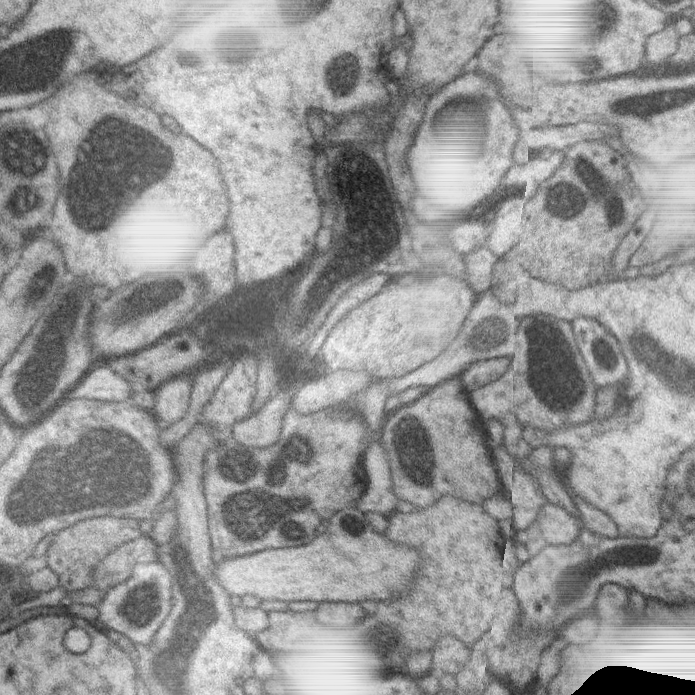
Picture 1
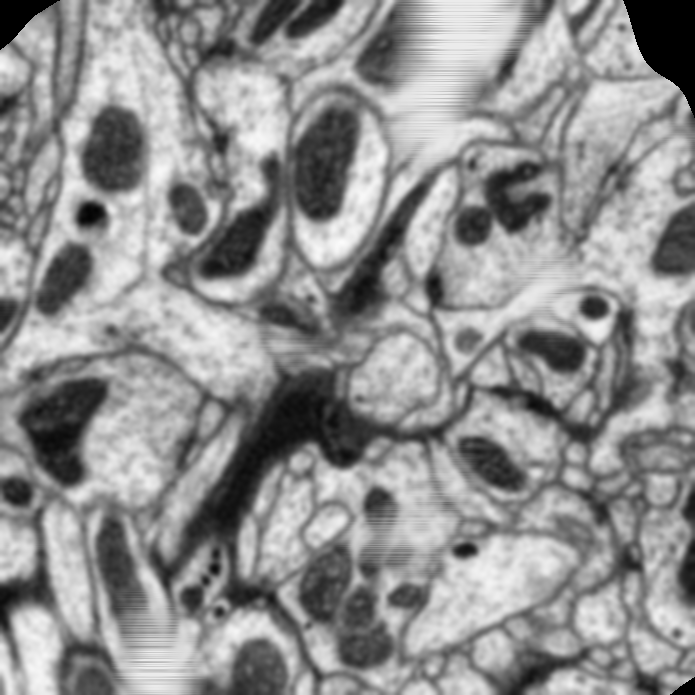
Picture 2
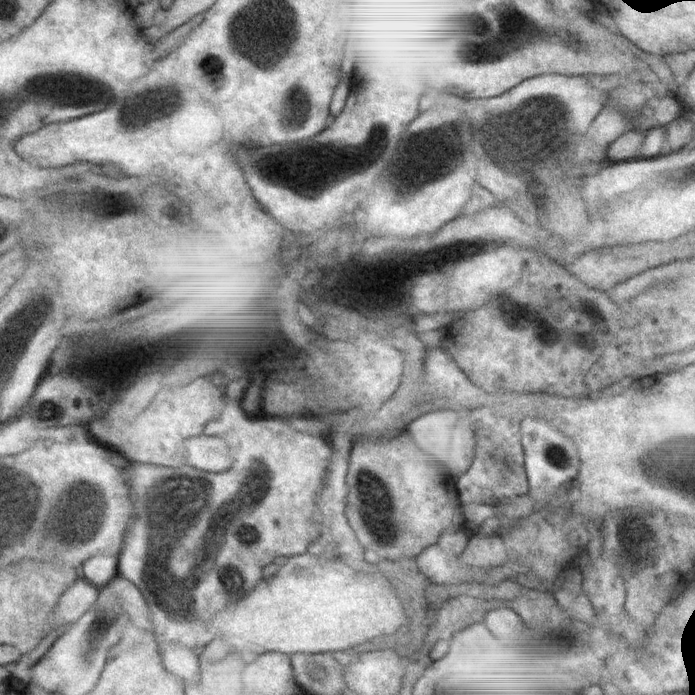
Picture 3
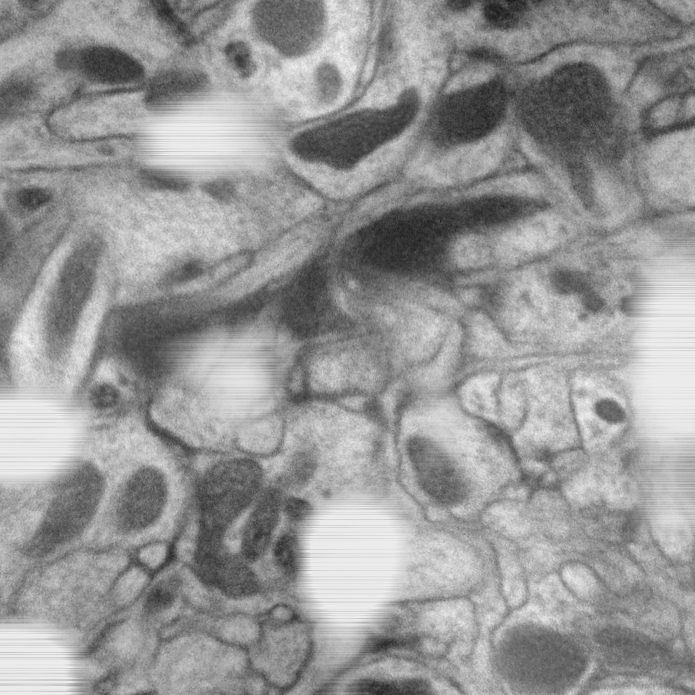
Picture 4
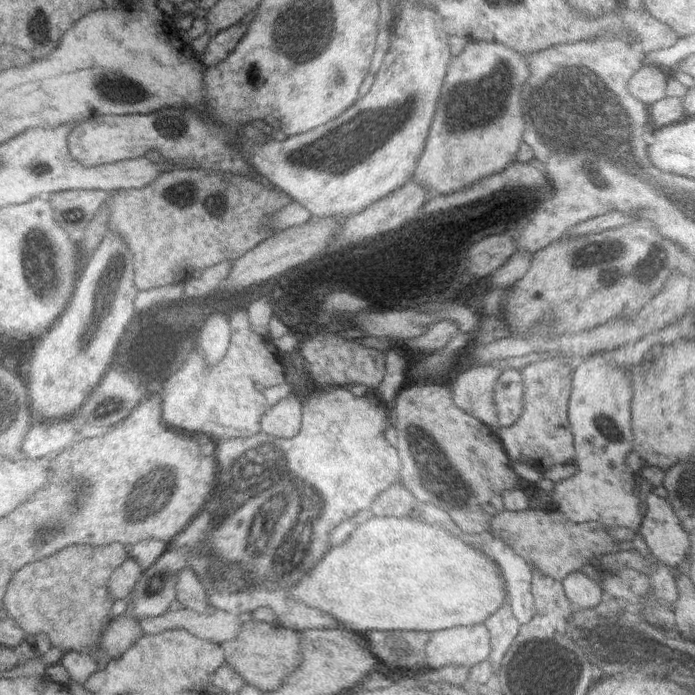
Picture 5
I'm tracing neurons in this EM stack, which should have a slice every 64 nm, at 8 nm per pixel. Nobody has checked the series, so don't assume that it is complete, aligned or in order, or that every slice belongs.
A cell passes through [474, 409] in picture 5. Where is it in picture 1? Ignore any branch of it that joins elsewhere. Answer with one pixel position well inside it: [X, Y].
[477, 375]

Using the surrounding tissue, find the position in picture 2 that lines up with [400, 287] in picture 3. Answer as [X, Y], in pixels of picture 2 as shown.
[378, 287]

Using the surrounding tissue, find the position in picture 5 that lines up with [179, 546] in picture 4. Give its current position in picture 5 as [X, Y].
[177, 540]

